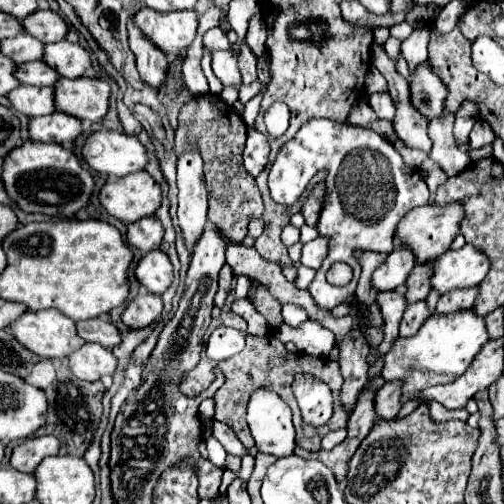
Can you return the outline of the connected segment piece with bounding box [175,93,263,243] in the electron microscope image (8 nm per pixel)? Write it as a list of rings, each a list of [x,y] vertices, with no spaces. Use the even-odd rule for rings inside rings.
[[[207,93],[191,97],[179,111],[179,125],[175,129],[175,153],[185,153],[187,141],[197,139],[197,151],[201,151],[205,165],[205,183],[209,189],[209,221],[215,229],[227,237],[229,243],[241,243],[247,235],[247,223],[251,217],[261,217],[263,199],[255,185],[255,177],[243,167],[243,147],[247,139],[247,127],[241,115],[221,101],[219,95]]]

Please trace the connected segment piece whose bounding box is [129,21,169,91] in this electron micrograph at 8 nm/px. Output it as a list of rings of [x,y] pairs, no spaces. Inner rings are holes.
[[[129,21],[129,47],[135,55],[141,79],[159,91],[169,69],[167,55],[153,47],[153,43],[147,37],[143,37],[143,33],[135,27],[133,21]]]

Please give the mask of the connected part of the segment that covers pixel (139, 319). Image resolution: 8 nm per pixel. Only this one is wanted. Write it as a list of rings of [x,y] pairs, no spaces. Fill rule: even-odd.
[[[137,295],[121,313],[121,319],[131,329],[141,329],[151,325],[163,311],[163,301],[159,295]]]

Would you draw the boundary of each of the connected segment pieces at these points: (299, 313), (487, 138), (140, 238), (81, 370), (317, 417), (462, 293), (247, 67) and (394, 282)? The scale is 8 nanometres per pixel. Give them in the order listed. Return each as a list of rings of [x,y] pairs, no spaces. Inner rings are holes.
[[[283,305],[283,321],[291,327],[299,327],[307,321],[307,313],[297,305]]]
[[[477,121],[477,125],[471,131],[471,137],[469,137],[469,147],[485,147],[485,145],[491,145],[493,141],[495,141],[495,137],[493,137],[493,131],[489,129],[489,125]]]
[[[145,217],[127,225],[127,243],[143,253],[157,249],[163,241],[163,227],[155,217]]]
[[[85,343],[69,357],[69,369],[81,381],[99,381],[107,375],[113,375],[115,367],[117,359],[111,349],[105,349],[97,343]]]
[[[297,375],[293,383],[293,393],[297,397],[305,423],[313,427],[321,427],[331,419],[333,395],[323,381],[311,375]]]
[[[477,287],[445,293],[439,297],[437,313],[455,313],[461,309],[471,309],[475,303],[475,297],[477,297]]]
[[[243,43],[241,55],[239,55],[239,73],[243,83],[253,83],[257,79],[257,57],[249,51],[249,47]]]
[[[395,249],[387,259],[373,271],[371,285],[377,291],[393,291],[397,285],[403,285],[411,269],[415,267],[415,257],[409,249]]]

